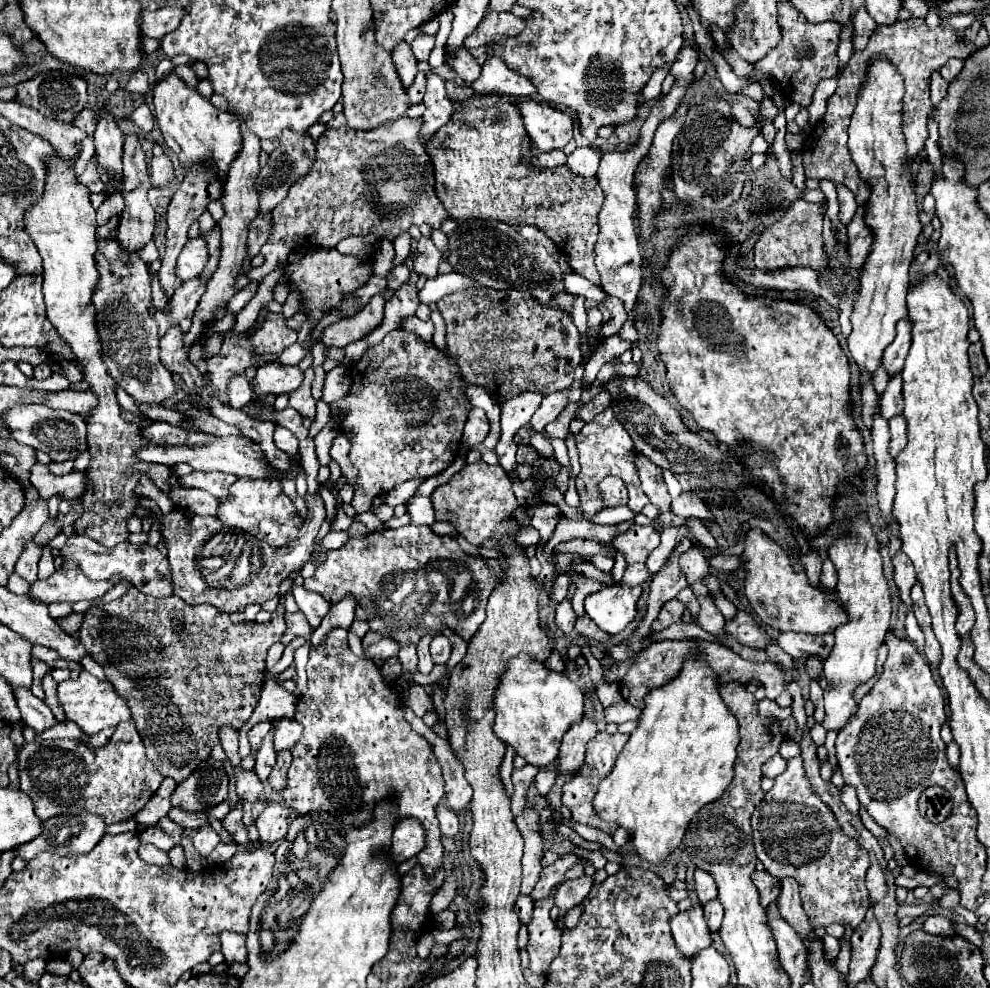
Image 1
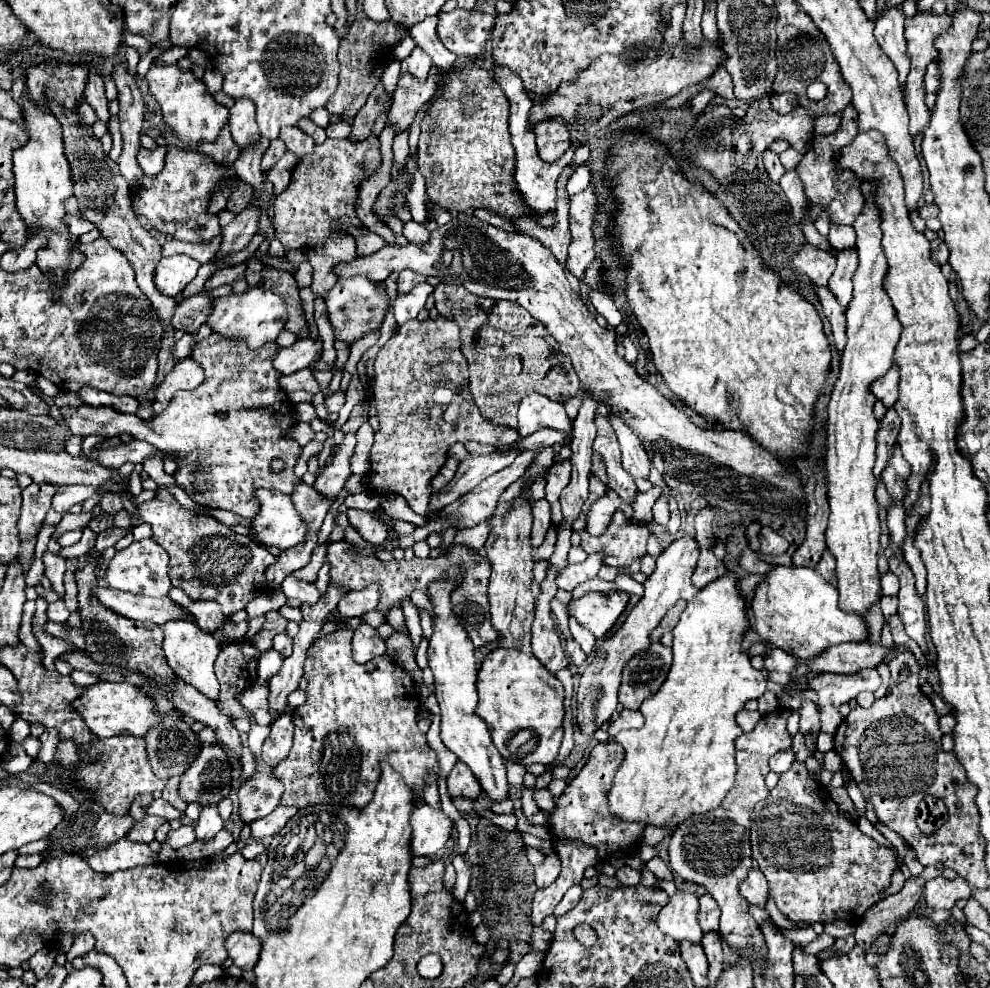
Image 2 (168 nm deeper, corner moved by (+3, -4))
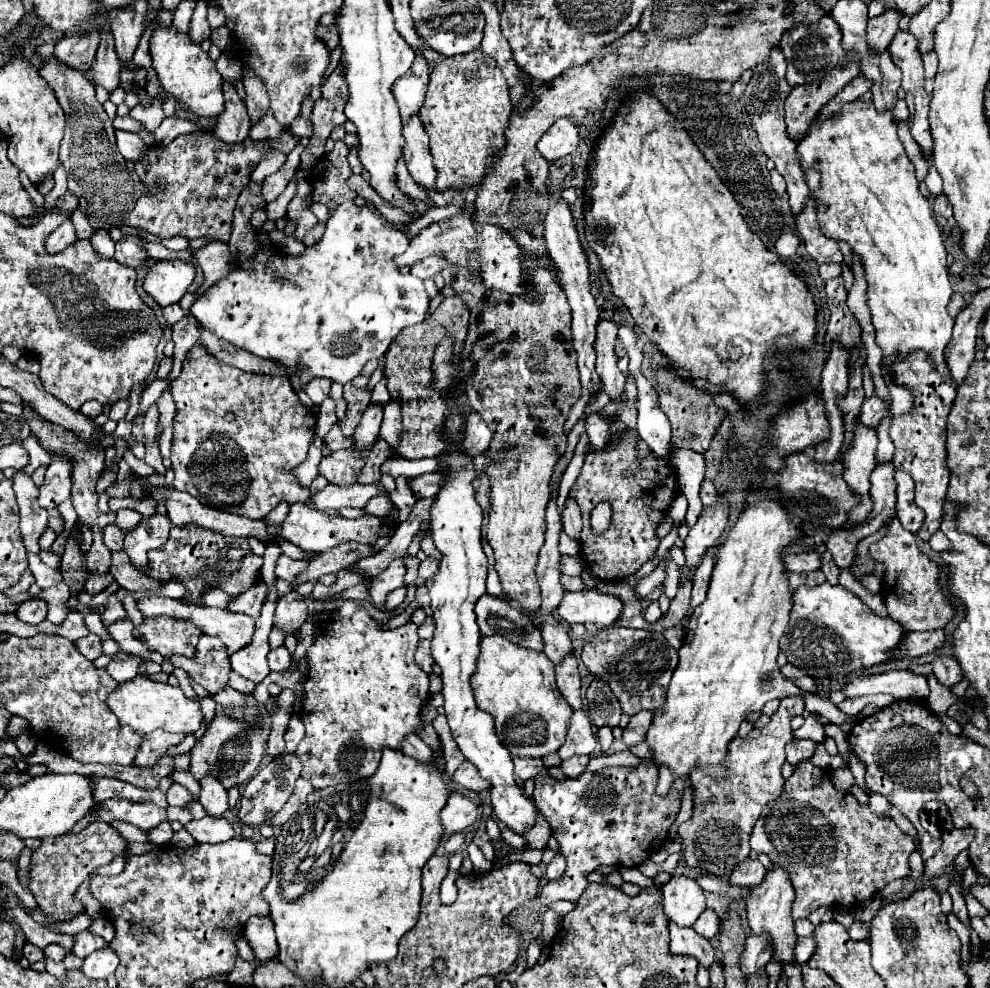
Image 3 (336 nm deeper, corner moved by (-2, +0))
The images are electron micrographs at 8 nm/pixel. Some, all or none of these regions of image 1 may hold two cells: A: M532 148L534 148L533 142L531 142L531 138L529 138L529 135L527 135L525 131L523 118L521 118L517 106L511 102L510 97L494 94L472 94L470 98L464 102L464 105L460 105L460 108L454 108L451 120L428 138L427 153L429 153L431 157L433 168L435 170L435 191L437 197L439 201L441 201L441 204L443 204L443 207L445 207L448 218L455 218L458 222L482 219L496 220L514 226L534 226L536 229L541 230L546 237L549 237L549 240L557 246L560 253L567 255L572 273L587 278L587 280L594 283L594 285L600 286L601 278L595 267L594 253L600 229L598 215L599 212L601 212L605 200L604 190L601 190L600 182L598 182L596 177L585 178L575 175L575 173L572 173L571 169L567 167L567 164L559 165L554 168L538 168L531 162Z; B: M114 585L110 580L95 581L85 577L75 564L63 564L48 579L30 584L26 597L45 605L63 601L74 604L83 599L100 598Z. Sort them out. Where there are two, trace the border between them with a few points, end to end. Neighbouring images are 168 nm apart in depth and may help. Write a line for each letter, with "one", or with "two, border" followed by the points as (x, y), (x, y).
A: one
B: one

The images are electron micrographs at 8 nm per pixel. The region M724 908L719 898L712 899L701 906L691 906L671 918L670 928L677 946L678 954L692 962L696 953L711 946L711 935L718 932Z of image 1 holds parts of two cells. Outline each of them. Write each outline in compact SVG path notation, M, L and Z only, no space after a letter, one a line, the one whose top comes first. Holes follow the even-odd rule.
M719 898L712 899L711 901L702 905L707 925L712 932L718 932L722 919L724 917L724 908L719 901Z
M694 905L689 910L680 911L671 918L671 933L678 954L692 962L696 953L711 946L711 935L705 920L703 906Z

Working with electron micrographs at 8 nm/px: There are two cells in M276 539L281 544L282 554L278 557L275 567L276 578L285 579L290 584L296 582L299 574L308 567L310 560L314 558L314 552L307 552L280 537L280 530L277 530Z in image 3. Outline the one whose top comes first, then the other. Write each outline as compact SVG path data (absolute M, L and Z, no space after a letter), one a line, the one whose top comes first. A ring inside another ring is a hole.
M277 530L276 539L279 540L279 544L281 544L282 554L291 557L291 559L312 560L315 556L314 552L303 551L300 547L286 542L280 537L280 530Z
M281 554L278 557L275 567L276 578L285 579L290 584L296 582L299 574L308 567L310 560L295 560L291 557Z

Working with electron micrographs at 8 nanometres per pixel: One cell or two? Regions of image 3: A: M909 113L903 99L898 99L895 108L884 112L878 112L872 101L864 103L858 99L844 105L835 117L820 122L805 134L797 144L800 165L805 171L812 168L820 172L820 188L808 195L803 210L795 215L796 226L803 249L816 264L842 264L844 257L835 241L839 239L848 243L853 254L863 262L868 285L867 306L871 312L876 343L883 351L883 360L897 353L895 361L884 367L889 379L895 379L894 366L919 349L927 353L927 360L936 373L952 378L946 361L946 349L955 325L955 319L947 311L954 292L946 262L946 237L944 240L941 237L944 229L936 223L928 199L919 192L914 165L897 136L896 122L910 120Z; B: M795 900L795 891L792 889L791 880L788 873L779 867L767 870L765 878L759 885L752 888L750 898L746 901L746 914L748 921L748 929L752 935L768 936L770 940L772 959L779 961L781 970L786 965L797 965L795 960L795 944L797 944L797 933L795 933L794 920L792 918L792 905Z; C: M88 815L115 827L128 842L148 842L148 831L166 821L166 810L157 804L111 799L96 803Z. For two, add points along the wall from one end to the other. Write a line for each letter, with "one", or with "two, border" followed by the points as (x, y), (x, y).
A: two, border (811, 193), (815, 203), (815, 218), (818, 221), (819, 231), (826, 237), (834, 240)
B: one
C: two, border (110, 824), (114, 820), (120, 819), (147, 832)

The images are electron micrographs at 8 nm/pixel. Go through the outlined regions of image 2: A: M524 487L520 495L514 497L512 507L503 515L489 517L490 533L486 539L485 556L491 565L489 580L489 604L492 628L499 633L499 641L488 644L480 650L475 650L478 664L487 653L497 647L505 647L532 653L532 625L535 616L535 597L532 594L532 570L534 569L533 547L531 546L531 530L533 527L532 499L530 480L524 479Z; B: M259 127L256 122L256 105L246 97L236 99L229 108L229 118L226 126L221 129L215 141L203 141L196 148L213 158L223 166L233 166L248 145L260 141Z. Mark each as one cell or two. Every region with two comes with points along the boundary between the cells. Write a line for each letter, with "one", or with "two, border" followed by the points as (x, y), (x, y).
A: one
B: two, border (227, 123), (231, 137), (240, 149)

